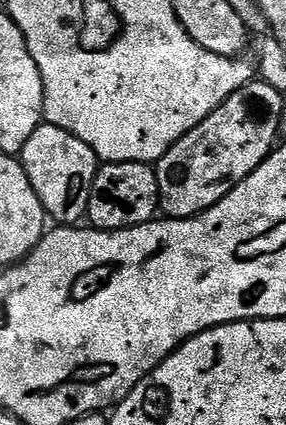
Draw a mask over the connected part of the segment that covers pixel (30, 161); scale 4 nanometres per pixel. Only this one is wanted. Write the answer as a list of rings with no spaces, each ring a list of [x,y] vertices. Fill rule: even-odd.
[[[43,122],[22,147],[20,163],[32,182],[32,190],[36,190],[40,202],[46,207],[47,217],[51,221],[62,226],[74,226],[85,217],[88,194],[92,190],[100,161],[79,136]]]

